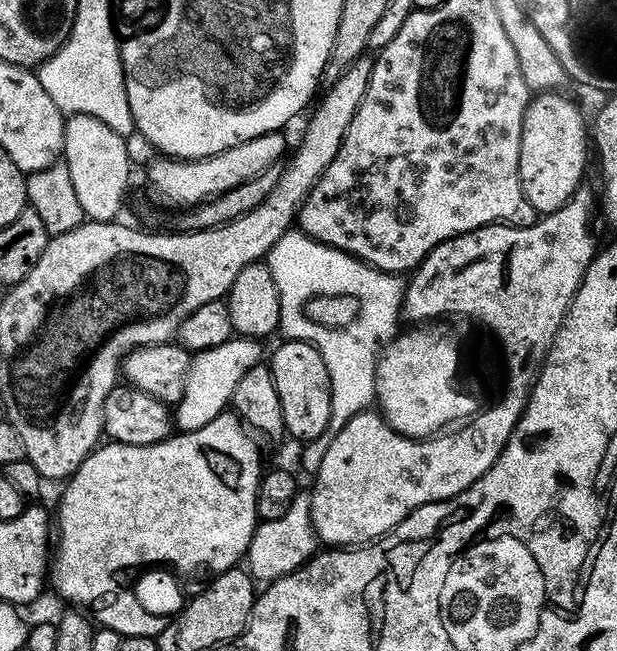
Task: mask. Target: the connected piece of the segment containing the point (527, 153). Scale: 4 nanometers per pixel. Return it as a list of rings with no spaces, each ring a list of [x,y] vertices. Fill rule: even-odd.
[[[559,91],[541,92],[528,101],[522,122],[518,170],[522,190],[537,214],[557,212],[581,187],[584,167],[590,160],[590,128],[572,100]]]

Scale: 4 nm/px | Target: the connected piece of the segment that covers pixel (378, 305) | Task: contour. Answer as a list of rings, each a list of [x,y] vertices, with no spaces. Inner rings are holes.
[[[299,230],[284,232],[268,251],[266,263],[280,295],[279,335],[286,340],[310,342],[322,354],[326,370],[330,370],[332,401],[328,432],[335,434],[346,426],[346,422],[350,422],[350,418],[354,418],[354,414],[365,411],[373,403],[377,361],[385,345],[397,335],[402,321],[405,281],[397,273],[374,268],[348,252],[339,252],[329,244],[320,244]]]

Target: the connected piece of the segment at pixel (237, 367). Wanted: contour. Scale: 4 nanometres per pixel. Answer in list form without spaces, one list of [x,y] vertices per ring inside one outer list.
[[[233,338],[222,346],[214,346],[192,356],[186,390],[174,406],[174,424],[179,431],[198,430],[231,405],[234,386],[238,386],[242,374],[261,363],[260,344],[256,338]]]

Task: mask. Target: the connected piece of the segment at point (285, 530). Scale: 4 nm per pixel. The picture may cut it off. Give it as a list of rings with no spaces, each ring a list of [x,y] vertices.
[[[297,494],[290,510],[286,510],[282,518],[260,520],[257,523],[256,532],[246,553],[246,571],[253,581],[271,582],[288,576],[316,555],[318,541],[310,518],[311,505],[311,499],[307,495]]]

